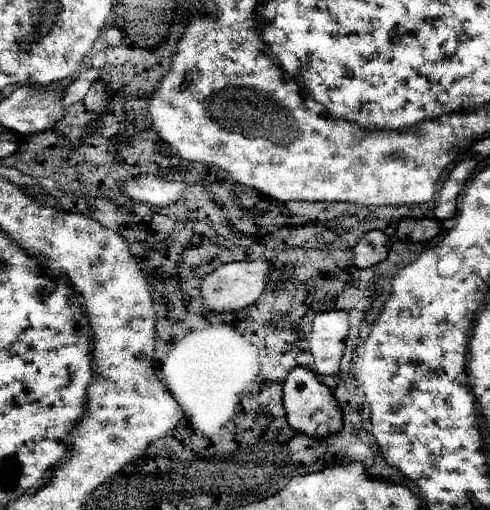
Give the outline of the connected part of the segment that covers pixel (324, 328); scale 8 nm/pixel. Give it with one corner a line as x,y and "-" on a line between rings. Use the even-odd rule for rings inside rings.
343,311
319,313
313,319
309,345
311,345
311,355
315,359
315,371
319,375
339,375
347,331
349,323
347,323
347,313

